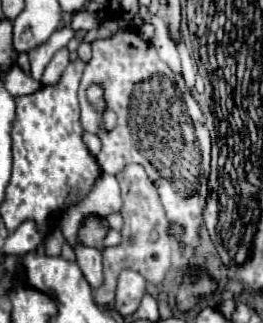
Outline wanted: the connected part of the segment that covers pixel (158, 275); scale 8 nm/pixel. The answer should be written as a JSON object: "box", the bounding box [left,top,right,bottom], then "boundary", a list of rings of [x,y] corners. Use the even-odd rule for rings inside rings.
{"box":[93,163,175,303],"boundary":[[[131,163],[127,167],[123,167],[121,173],[117,173],[117,181],[121,185],[121,195],[123,195],[123,241],[117,247],[107,247],[103,253],[103,267],[105,267],[105,283],[93,291],[93,297],[97,303],[109,303],[115,297],[115,287],[117,287],[117,275],[123,269],[135,269],[139,271],[147,283],[151,285],[159,285],[171,265],[171,255],[173,255],[173,243],[175,239],[171,239],[169,235],[169,219],[163,211],[163,205],[159,201],[159,195],[155,191],[153,181],[149,179],[149,175],[143,171],[143,167],[139,167],[137,163]]]}

